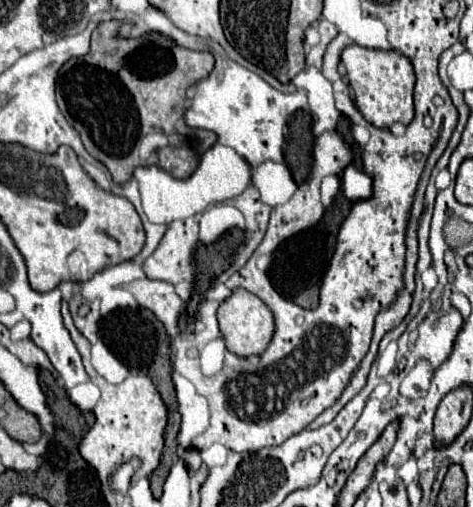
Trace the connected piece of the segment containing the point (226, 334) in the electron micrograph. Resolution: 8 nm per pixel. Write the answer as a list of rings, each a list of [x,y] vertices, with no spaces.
[[[235,288],[233,294],[221,302],[217,310],[217,320],[219,320],[221,334],[225,338],[227,350],[243,358],[253,356],[253,354],[259,356],[261,352],[265,352],[275,328],[273,314],[269,312],[269,308],[265,308],[265,304],[257,300],[257,296],[253,296],[251,292],[245,292],[245,288]]]

